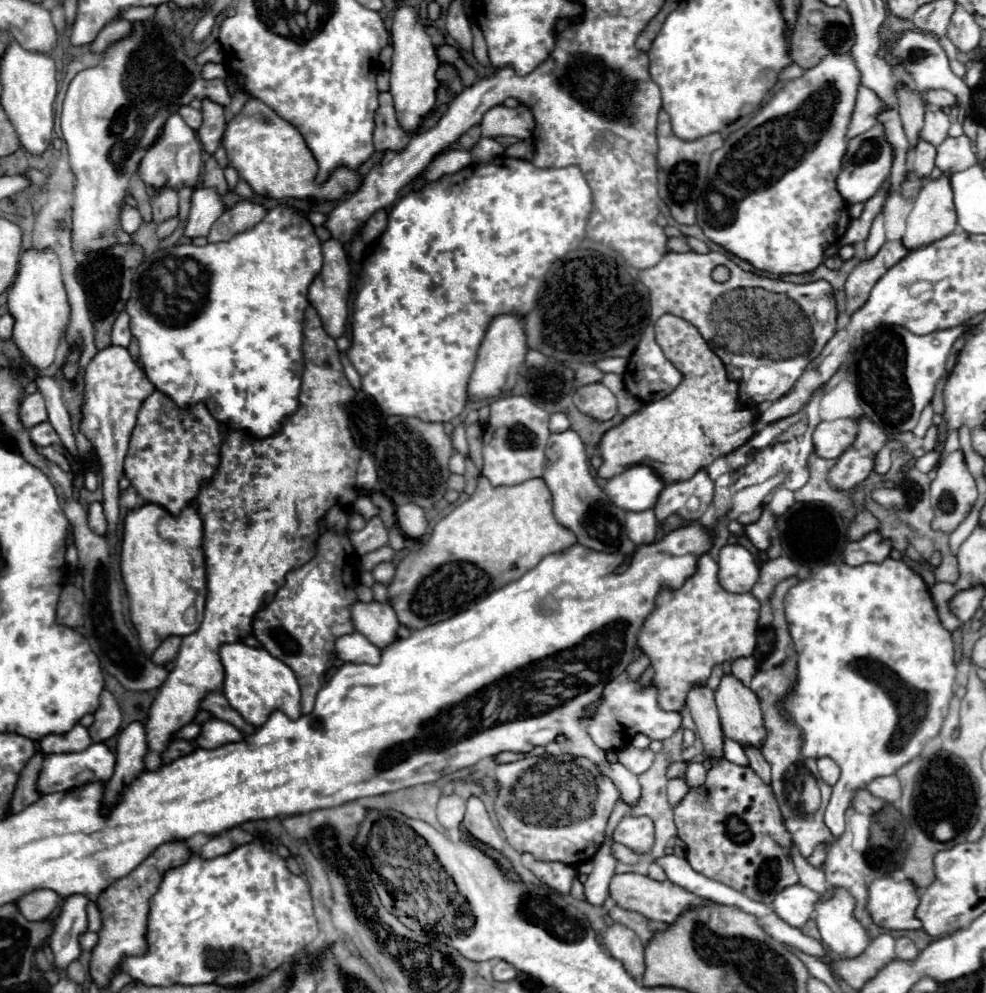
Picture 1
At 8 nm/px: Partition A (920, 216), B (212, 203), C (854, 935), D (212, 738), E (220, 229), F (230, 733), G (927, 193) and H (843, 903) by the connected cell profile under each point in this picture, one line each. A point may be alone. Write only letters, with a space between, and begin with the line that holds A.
A G
B
C H
D F
E

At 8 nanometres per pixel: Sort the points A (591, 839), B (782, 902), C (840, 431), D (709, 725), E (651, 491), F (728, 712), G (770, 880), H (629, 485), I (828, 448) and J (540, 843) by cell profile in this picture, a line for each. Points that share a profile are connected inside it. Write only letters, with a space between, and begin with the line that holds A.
A J
B
C I
D
E H
F
G

